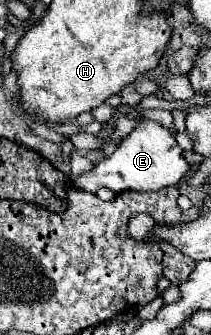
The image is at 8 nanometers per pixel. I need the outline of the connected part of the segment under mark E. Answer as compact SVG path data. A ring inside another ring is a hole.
M142 120L140 126L120 142L112 156L102 158L92 172L72 178L72 182L76 188L86 192L96 192L100 188L110 188L116 194L124 190L154 192L166 186L180 184L190 170L192 164L184 158L184 150L178 146L174 136L160 122Z

